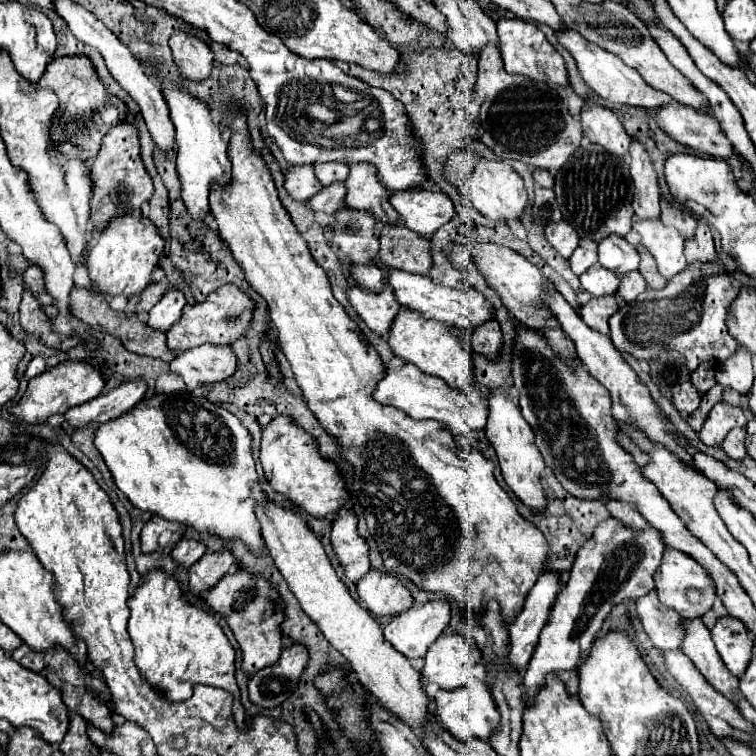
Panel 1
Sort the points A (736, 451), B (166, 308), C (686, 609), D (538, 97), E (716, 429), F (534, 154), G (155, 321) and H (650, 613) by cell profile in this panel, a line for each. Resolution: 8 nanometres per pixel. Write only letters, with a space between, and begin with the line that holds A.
A
B G
C
D F
E
H

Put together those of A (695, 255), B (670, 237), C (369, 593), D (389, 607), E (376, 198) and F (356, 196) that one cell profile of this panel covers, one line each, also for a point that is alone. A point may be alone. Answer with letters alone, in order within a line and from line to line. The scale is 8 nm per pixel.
A
B
C D
E F

